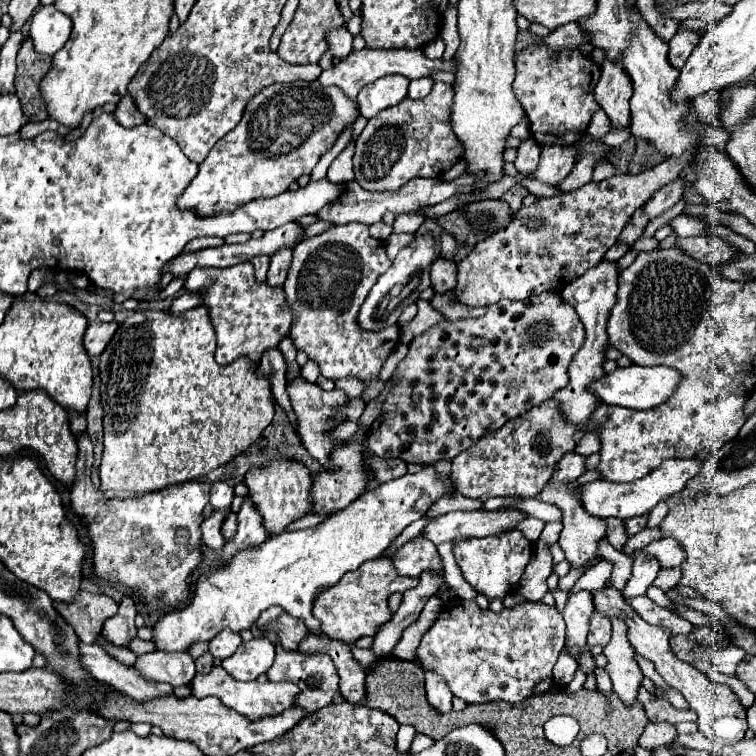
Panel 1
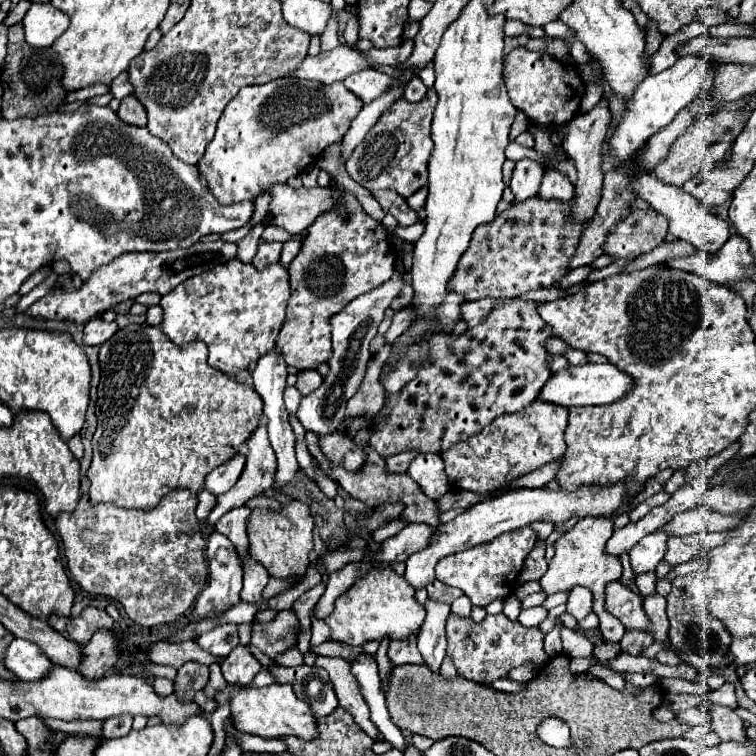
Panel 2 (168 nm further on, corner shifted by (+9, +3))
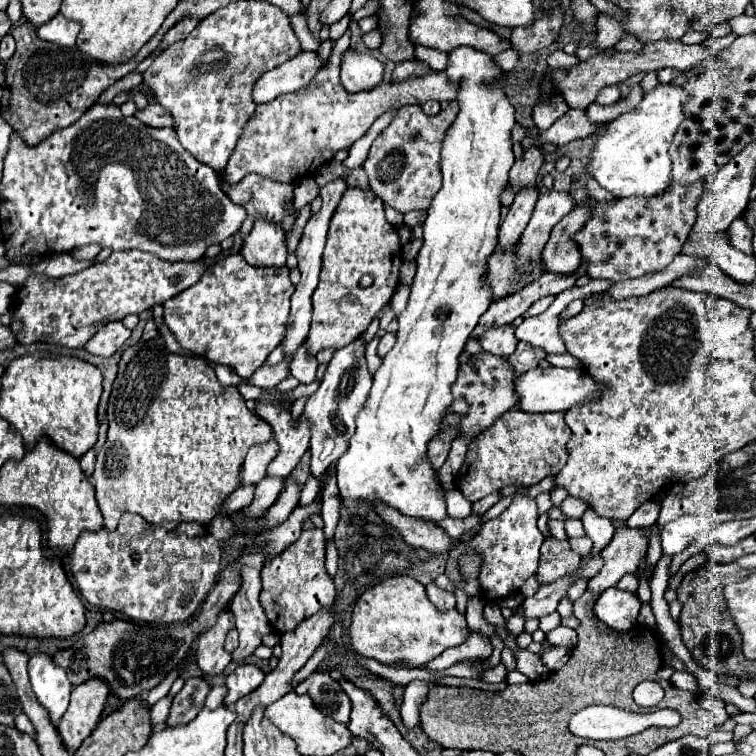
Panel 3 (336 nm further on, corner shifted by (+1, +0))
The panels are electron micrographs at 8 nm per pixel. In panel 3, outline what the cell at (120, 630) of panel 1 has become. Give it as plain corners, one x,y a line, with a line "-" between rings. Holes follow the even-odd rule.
88,680
72,690
70,708
56,726
64,746
76,752
100,722
108,698
108,686
102,680

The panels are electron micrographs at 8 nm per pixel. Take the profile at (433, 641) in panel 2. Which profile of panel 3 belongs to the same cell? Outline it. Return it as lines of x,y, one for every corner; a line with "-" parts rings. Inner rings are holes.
430,582
430,584
426,586
426,592
428,592
428,598
432,600
432,604
436,604
438,608
454,608
454,606
456,606
454,594
438,588
434,582

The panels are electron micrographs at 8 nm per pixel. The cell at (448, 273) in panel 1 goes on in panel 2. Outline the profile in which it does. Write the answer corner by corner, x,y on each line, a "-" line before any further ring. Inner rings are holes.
408,305
406,309
402,307
396,315
394,315
394,321
392,321
392,327
388,329
388,333
386,333
386,343
388,345
392,345
394,343
394,339
400,335
400,333
404,333
410,325
412,325
412,319
416,317
416,309
412,307
412,305

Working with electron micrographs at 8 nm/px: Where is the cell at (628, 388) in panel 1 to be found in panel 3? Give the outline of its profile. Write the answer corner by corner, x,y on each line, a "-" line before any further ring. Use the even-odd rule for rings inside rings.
532,368
524,374
518,374
514,380
514,392
518,394
518,410
538,414
538,412
566,412
574,404
588,402
590,398
598,398
602,386
594,384
594,380
582,368

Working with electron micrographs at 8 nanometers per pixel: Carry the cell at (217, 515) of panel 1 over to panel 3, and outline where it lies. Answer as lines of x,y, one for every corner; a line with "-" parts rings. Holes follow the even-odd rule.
288,376
284,382
280,382
278,386
274,386
272,390
264,392
258,400
256,400
256,416
260,416
264,422
268,422
272,426
272,432
280,444
280,452
276,456
276,460
272,460
272,464
268,466
268,476
280,476
280,478
286,478
294,466
300,462
300,458
304,456
304,452
310,448
310,422
300,416
298,420
292,418
290,414
290,408
284,408
282,402
292,402
284,396
284,392
290,392
299,385
299,381
294,376

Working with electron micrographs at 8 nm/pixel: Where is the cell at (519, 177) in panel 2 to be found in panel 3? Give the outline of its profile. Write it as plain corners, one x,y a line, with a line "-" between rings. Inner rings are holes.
524,188
524,190
520,190
520,194
516,194
506,220
500,226
498,250
506,252
506,250
514,248
514,244
520,240
520,236
532,216
536,200
538,200
538,188

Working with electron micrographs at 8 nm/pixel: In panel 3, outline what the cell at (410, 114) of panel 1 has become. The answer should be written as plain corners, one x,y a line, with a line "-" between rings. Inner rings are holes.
452,100
446,110
436,116
426,116
420,106
404,106
396,112
392,122
374,140
370,154
362,168
368,174
370,188
378,194
386,206
398,212
428,210
434,194
440,190
440,148
442,140
458,116
458,100

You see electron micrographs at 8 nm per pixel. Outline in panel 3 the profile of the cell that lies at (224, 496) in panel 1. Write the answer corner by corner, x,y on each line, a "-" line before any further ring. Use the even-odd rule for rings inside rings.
274,438
268,440
266,444
252,446
248,450
244,468
240,472
242,486
246,486
246,484
258,484
266,476
266,468
276,458
276,454
278,454
278,442

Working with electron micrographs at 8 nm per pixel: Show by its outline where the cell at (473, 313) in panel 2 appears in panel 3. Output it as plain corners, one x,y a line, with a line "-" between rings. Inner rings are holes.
510,324
504,328
492,328
492,332
480,336
480,346
494,356
510,356
516,350
516,344
518,340
514,338
514,328

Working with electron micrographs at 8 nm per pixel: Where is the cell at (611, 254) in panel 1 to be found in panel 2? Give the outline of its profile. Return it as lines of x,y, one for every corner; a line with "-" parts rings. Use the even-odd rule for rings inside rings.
589,265
576,268
568,273
566,277
563,277
560,281
557,281
554,286
568,289
573,285
581,283
591,272
592,268

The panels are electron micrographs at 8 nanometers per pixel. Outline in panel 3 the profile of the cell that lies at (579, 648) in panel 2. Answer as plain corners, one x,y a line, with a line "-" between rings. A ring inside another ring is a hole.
558,626
558,628
554,628
552,632
548,632
546,634
546,640
550,642
550,644
554,644
554,646
574,646
574,642
576,642
576,632
572,630
572,628
566,628
566,626

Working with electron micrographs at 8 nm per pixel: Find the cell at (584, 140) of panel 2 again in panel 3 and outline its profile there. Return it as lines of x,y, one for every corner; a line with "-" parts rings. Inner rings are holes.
580,204
568,216
564,216
560,224
552,228
550,240
542,250
542,262
546,272
568,276
580,268
582,260
576,244
572,244
572,232
576,232
576,228
580,228
580,224
584,224
586,218
588,218
588,208

